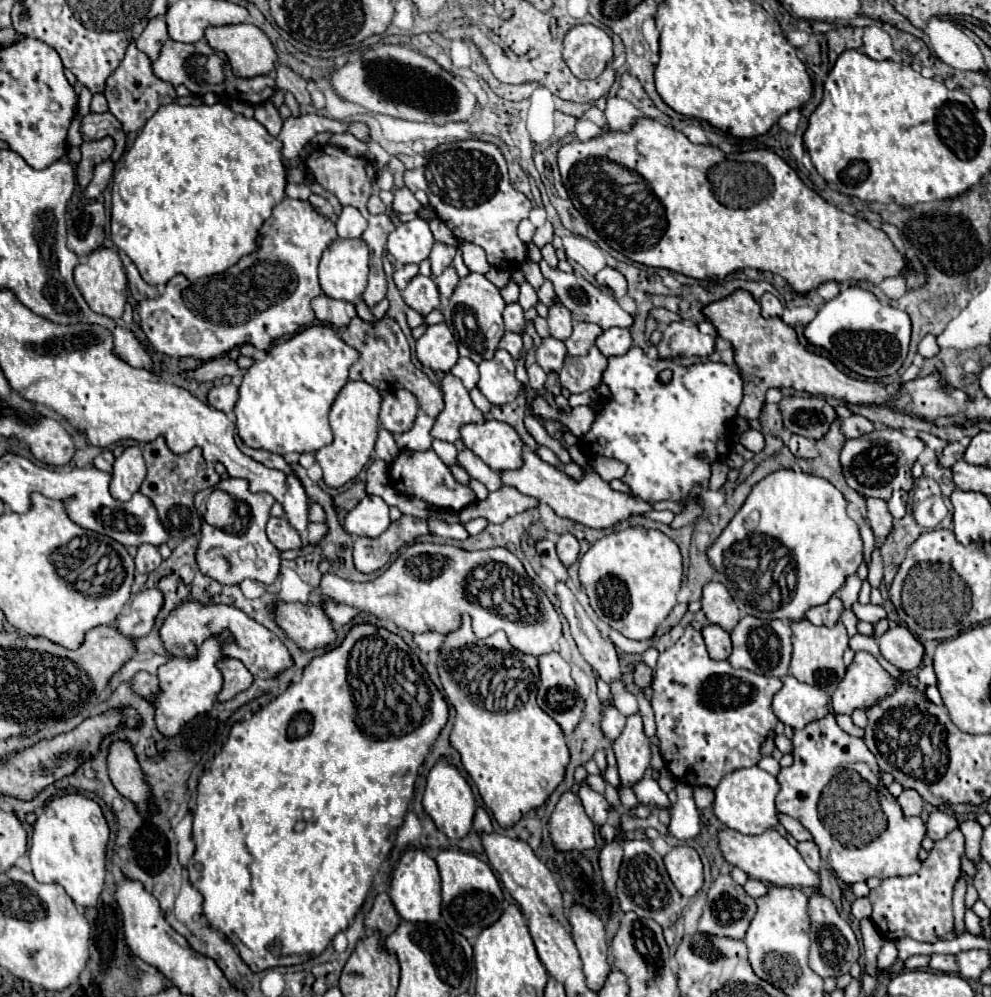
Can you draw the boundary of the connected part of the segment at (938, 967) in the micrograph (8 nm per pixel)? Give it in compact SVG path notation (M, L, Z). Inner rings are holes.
M932 955L928 961L928 967L934 971L944 971L944 973L958 973L958 967L954 963L952 955Z

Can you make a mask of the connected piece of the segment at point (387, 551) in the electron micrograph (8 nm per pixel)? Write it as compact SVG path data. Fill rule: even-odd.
M402 515L398 521L392 521L390 527L376 539L358 537L354 541L354 565L362 573L372 573L384 567L392 553L412 543L416 537L426 535L428 525L426 519L418 519L414 515Z

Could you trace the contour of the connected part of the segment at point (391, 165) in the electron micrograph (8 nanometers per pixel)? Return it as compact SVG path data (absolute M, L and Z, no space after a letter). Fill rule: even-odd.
M390 157L390 161L388 161L388 165L386 165L386 171L390 171L392 175L394 175L394 183L396 183L396 189L398 187L402 187L402 175L404 175L404 171L406 171L406 167L404 167L404 163L398 159L398 157Z

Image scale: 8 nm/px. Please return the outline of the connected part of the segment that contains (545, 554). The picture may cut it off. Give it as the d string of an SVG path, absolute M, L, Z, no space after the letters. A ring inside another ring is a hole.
M546 537L540 539L540 541L536 543L536 551L538 551L538 555L540 555L542 565L548 567L548 569L556 575L558 581L566 581L566 579L568 579L566 567L564 567L562 561L558 559L558 555L556 555L556 547L554 547L554 543L552 543L550 539L546 539Z

